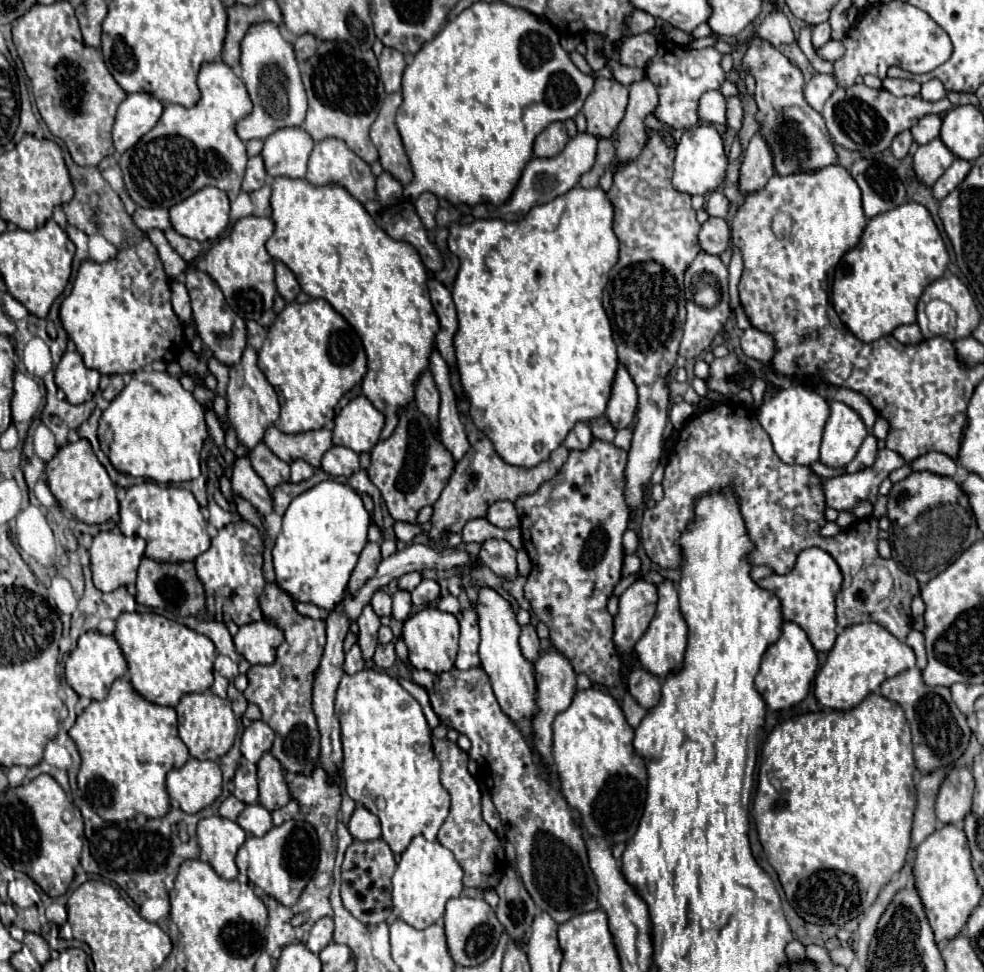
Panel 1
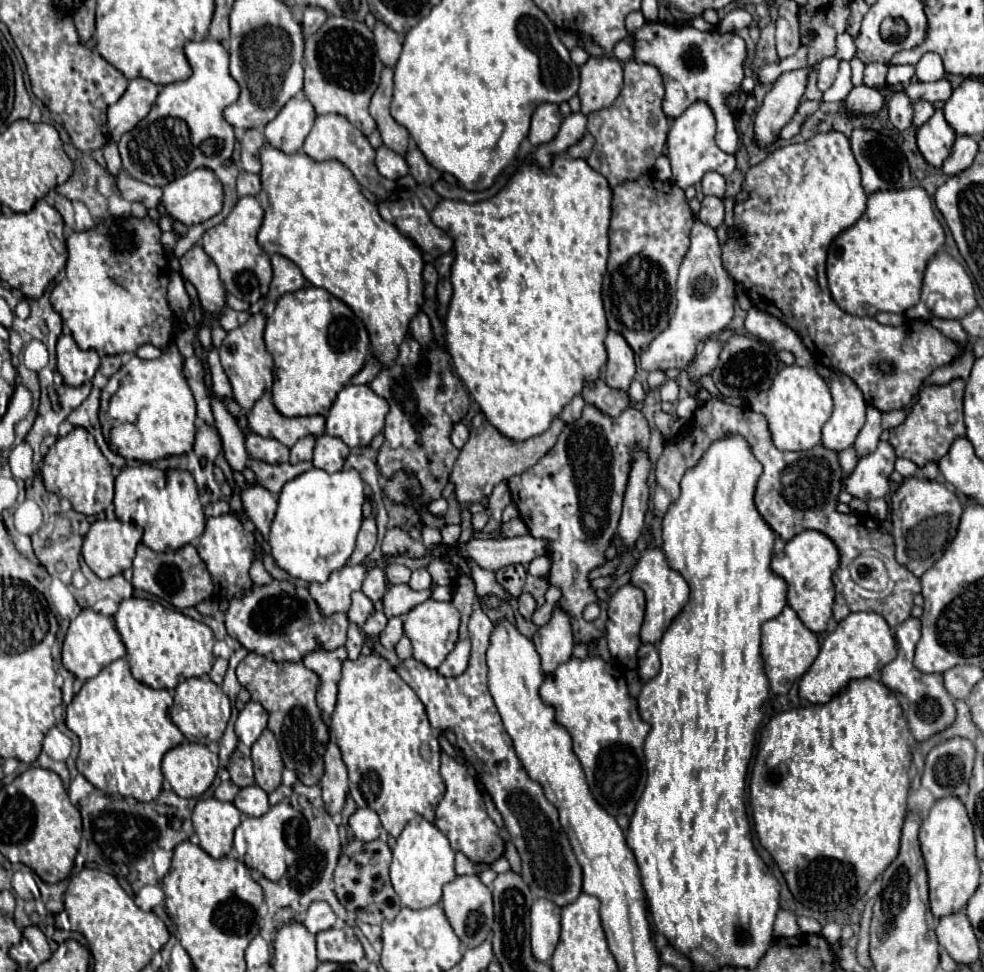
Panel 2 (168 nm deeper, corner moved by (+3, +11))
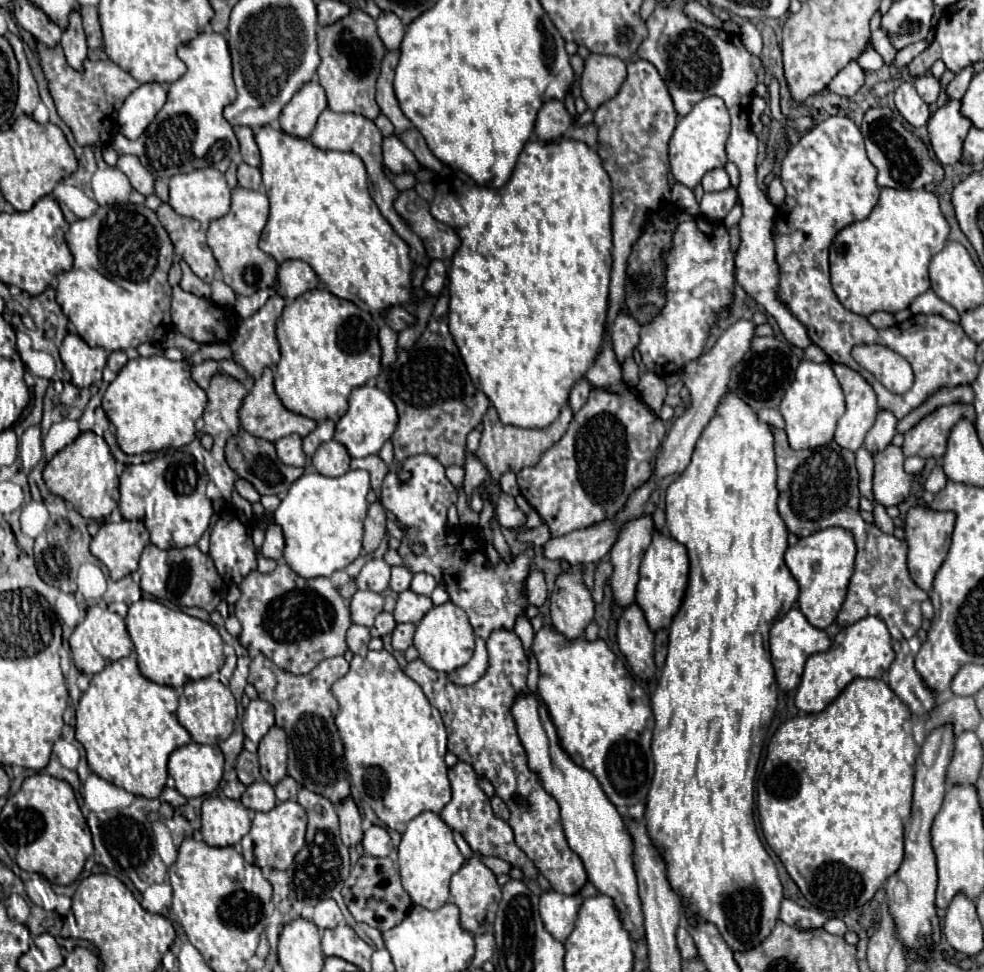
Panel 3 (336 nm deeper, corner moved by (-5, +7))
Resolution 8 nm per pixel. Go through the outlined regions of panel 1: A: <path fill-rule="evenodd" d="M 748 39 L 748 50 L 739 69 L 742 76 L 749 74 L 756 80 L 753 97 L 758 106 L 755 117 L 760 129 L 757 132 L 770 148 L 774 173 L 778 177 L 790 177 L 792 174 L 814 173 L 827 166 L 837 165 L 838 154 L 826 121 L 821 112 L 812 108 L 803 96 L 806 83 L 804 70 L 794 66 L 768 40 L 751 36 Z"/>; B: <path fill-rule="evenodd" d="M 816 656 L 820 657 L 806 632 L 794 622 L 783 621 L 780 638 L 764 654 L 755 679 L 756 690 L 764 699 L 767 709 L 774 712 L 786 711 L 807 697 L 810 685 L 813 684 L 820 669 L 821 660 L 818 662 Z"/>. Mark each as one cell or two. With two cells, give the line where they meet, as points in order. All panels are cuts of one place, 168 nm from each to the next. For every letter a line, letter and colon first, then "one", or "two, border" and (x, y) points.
A: one
B: one

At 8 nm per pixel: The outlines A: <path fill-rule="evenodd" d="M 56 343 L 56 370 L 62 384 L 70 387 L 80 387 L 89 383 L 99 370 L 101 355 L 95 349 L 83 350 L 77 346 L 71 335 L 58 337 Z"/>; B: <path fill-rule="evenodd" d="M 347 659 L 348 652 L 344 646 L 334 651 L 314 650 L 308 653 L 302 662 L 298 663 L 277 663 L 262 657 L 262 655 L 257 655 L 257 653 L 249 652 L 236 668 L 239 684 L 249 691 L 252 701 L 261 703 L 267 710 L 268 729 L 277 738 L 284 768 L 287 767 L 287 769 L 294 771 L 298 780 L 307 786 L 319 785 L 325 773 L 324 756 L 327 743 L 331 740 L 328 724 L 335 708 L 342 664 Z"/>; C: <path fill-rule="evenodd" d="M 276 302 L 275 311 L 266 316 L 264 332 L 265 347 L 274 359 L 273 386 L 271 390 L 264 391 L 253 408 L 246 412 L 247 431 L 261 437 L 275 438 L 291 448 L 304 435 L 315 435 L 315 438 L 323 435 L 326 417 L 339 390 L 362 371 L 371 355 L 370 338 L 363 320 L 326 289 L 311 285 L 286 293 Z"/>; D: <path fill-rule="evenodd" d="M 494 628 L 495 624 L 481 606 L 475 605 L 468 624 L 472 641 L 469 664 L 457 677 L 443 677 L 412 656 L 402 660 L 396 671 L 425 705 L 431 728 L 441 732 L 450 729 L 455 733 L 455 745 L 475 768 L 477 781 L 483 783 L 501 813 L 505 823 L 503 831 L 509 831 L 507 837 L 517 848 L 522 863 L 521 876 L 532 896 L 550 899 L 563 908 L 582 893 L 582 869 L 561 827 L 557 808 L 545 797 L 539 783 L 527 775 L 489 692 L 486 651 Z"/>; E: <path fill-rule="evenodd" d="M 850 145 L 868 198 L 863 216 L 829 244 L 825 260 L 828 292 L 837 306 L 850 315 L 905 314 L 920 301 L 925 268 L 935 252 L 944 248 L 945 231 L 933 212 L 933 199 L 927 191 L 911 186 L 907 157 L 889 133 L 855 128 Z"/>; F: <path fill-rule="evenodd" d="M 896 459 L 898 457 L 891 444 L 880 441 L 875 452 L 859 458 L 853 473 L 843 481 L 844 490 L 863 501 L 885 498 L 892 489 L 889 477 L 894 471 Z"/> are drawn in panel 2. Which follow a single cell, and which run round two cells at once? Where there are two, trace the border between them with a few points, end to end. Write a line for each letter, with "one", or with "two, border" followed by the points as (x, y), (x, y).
A: one
B: two, border (302, 661), (318, 676), (320, 681), (315, 693), (315, 700), (322, 718), (327, 724)
C: two, border (270, 390), (272, 403), (286, 416), (320, 414), (325, 417)
D: one
E: two, border (911, 186), (875, 190), (868, 194)
F: one

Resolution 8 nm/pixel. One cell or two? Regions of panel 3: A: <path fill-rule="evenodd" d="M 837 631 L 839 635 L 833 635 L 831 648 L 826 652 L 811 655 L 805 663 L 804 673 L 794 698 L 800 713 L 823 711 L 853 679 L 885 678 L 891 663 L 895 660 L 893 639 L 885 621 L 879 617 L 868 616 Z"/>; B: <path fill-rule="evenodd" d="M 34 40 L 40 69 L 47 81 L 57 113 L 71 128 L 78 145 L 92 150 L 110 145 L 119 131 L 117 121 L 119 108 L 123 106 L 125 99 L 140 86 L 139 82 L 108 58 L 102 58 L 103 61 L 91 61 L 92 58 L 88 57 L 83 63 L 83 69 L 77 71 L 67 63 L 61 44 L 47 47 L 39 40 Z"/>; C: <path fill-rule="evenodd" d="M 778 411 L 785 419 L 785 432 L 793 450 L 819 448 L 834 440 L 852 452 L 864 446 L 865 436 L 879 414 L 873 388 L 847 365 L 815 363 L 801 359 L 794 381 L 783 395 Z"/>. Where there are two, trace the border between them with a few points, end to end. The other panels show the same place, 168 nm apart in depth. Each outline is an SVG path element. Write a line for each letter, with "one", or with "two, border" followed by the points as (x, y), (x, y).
A: one
B: one
C: two, border (832, 364), (832, 371), (845, 401), (845, 409), (836, 422), (834, 439)

